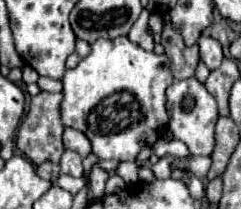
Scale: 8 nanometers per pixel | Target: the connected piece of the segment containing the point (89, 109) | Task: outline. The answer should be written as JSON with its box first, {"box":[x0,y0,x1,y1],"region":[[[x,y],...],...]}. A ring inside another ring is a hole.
{"box":[61,37,173,161],"region":[[[127,37],[117,39],[97,39],[91,45],[91,53],[75,67],[63,75],[63,103],[61,121],[65,127],[73,127],[87,135],[93,145],[93,153],[99,159],[115,161],[135,161],[145,145],[153,145],[165,135],[169,115],[165,111],[165,89],[173,83],[171,63],[167,55],[147,53],[139,45],[131,43]]]}

